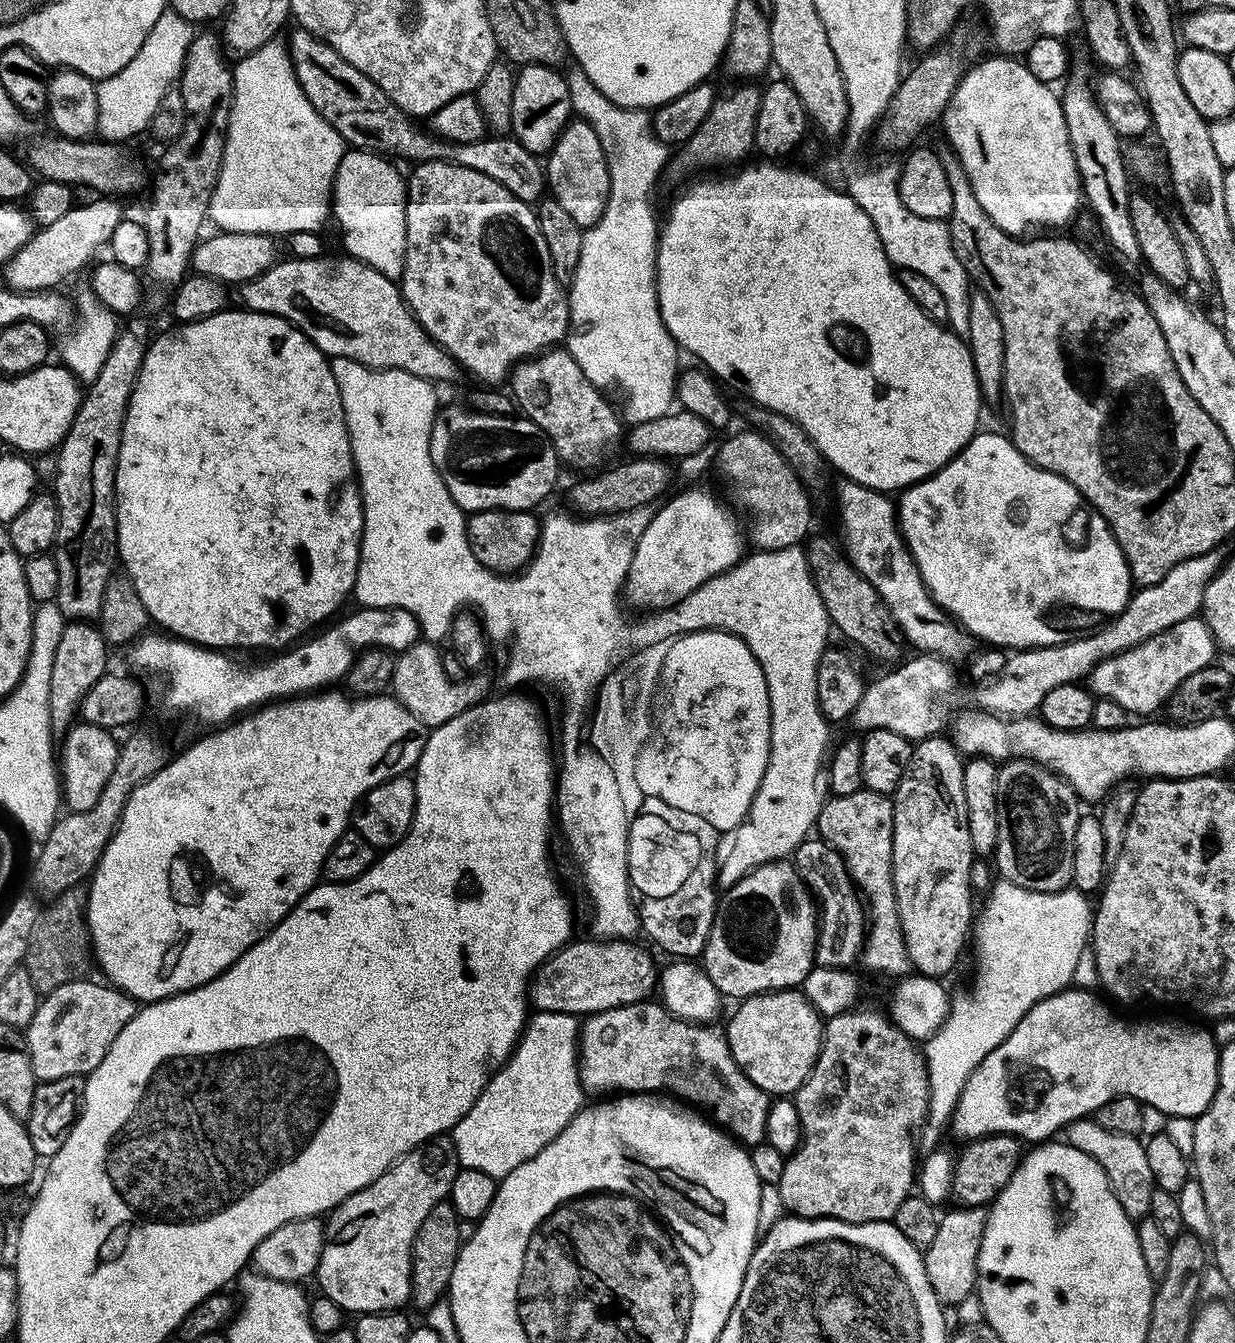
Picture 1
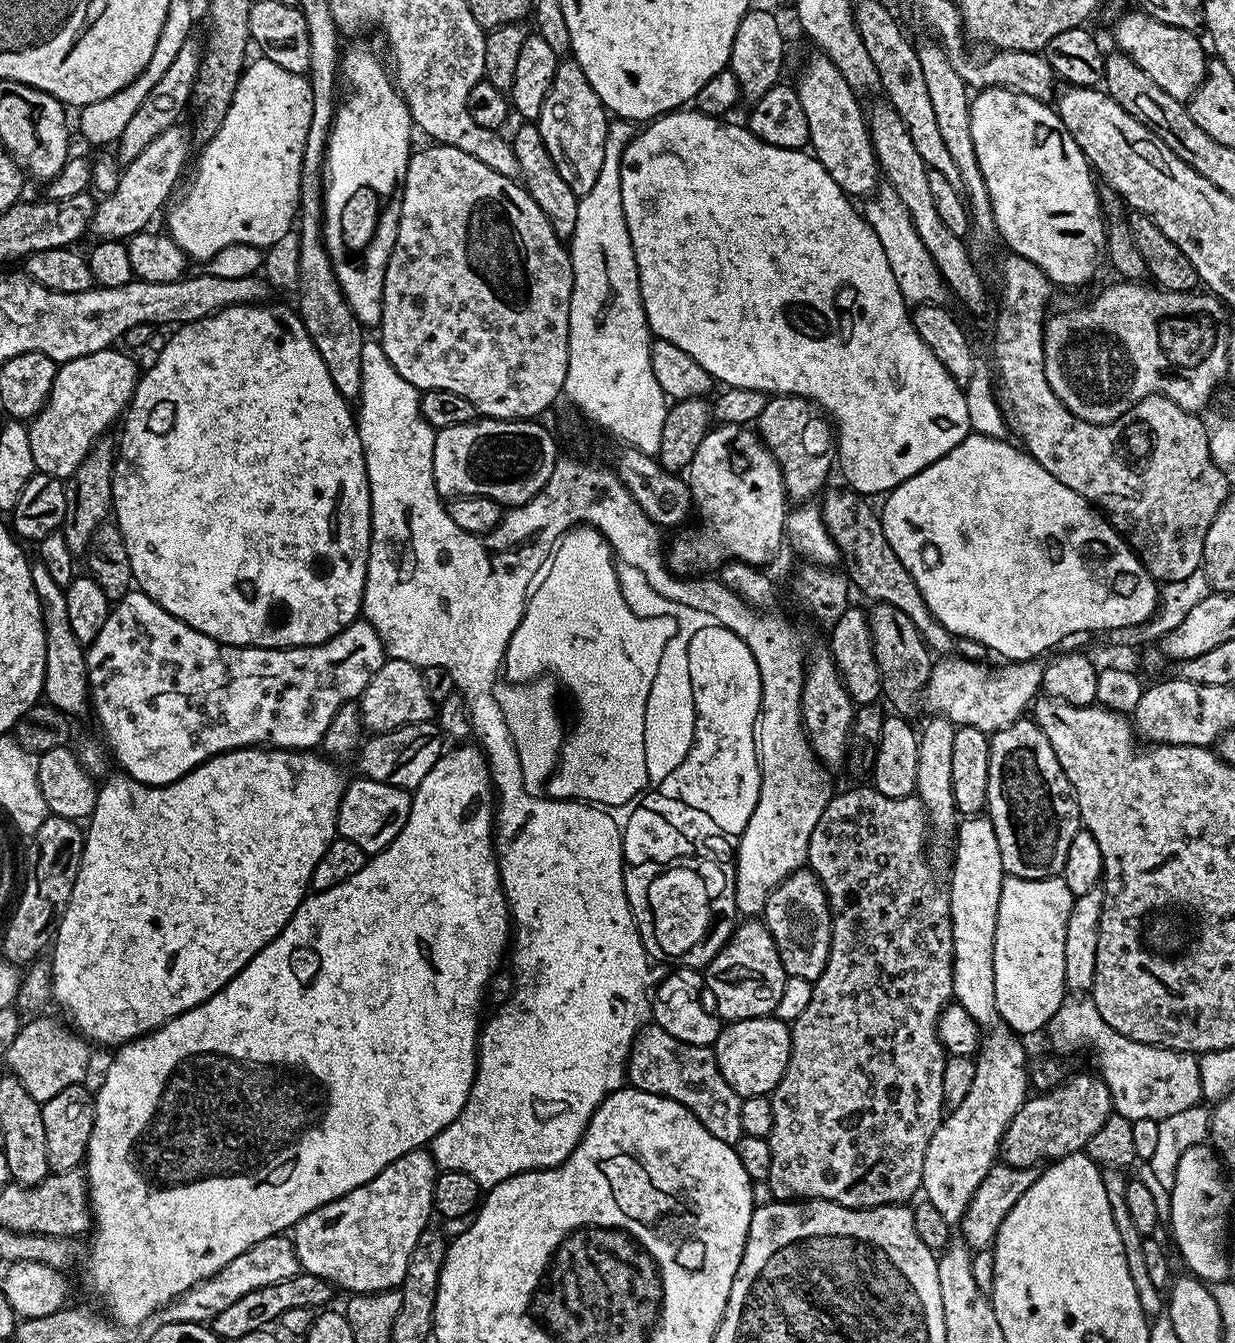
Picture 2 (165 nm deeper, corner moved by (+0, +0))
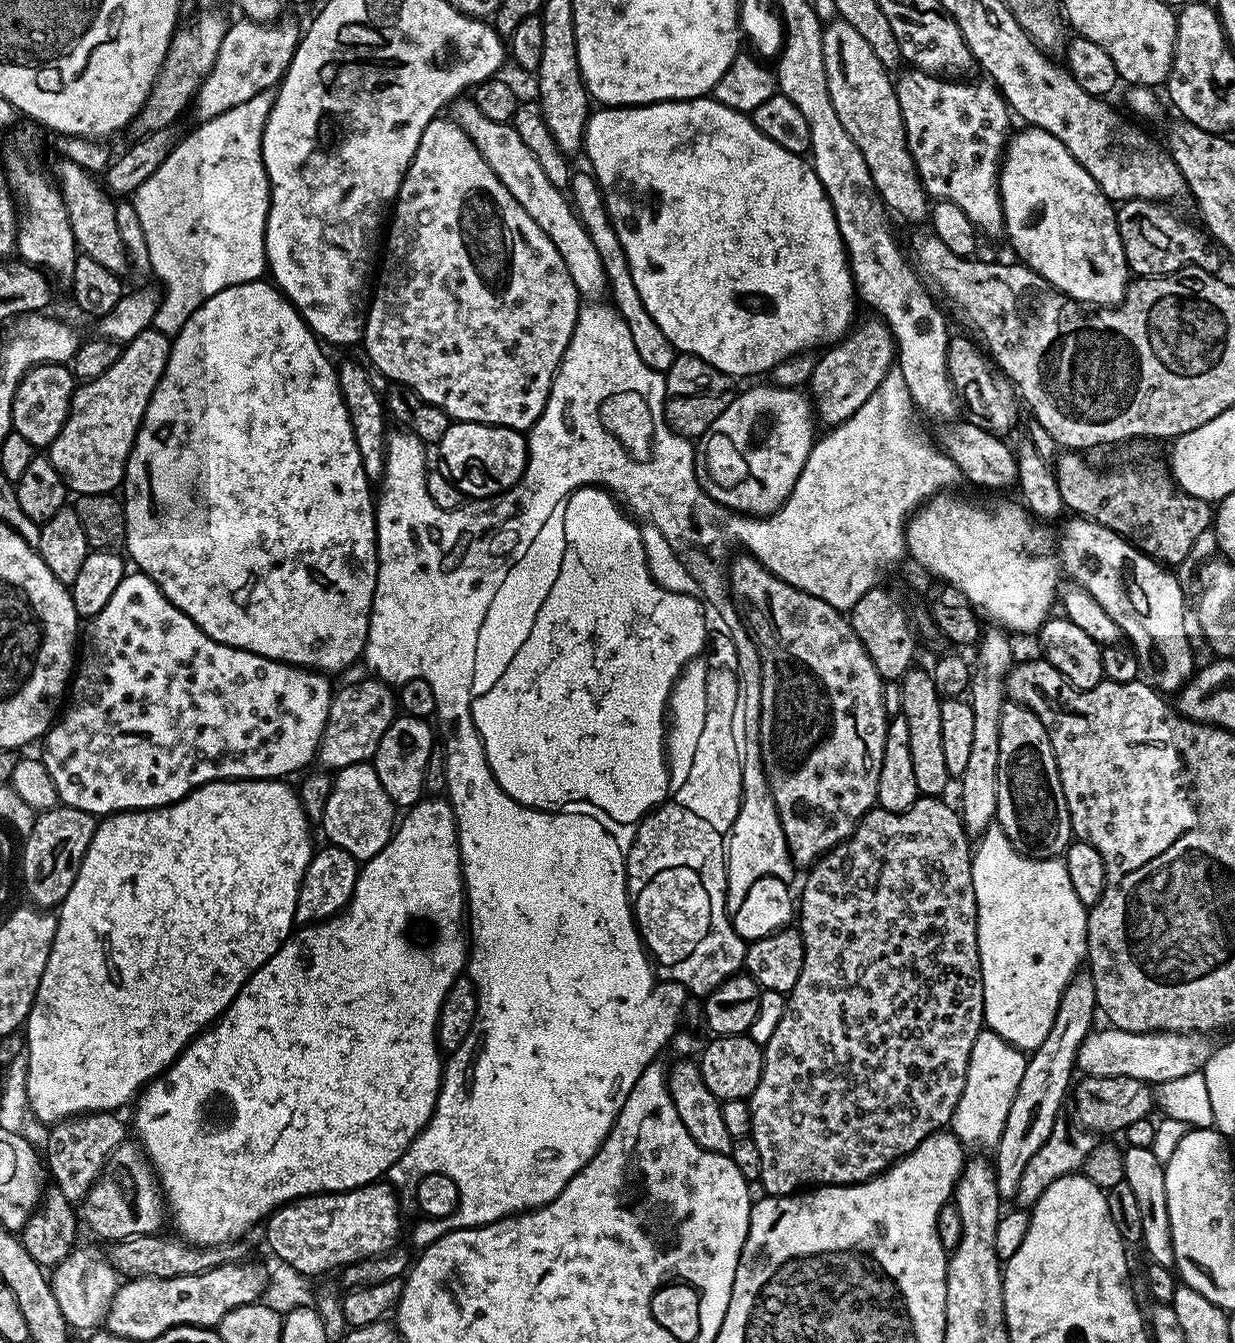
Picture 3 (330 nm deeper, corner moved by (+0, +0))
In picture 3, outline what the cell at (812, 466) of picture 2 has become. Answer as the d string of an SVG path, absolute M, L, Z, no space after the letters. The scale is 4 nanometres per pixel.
M883 319L868 320L864 325L853 327L843 340L831 345L827 349L828 352L823 357L817 359L814 366L814 374L808 379L807 387L812 388L810 391L810 399L814 409L814 416L817 421L820 420L829 429L834 429L842 422L846 422L846 418L850 418L862 406L862 402L866 402L866 398L870 398L878 390L880 383L885 380L889 372L894 368L894 357L896 356L896 341L892 338L892 331Z

